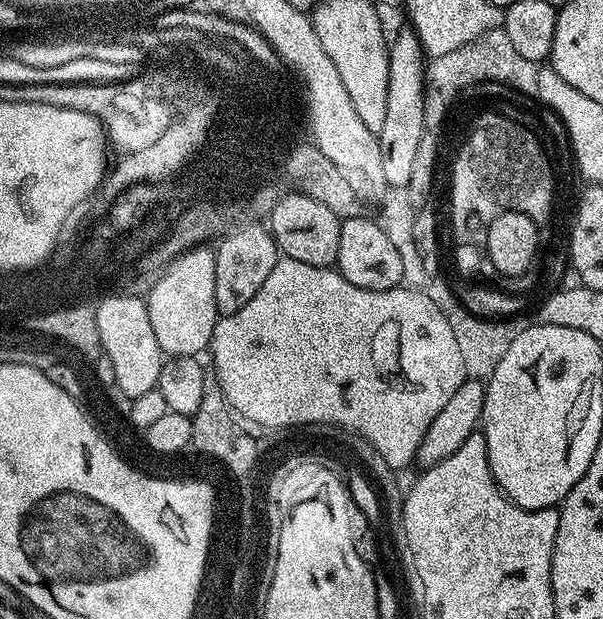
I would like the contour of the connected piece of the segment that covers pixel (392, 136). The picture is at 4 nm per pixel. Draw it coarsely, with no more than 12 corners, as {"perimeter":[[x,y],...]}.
{"perimeter":[[412,30],[392,37],[383,178],[408,189],[425,129],[427,68]]}

